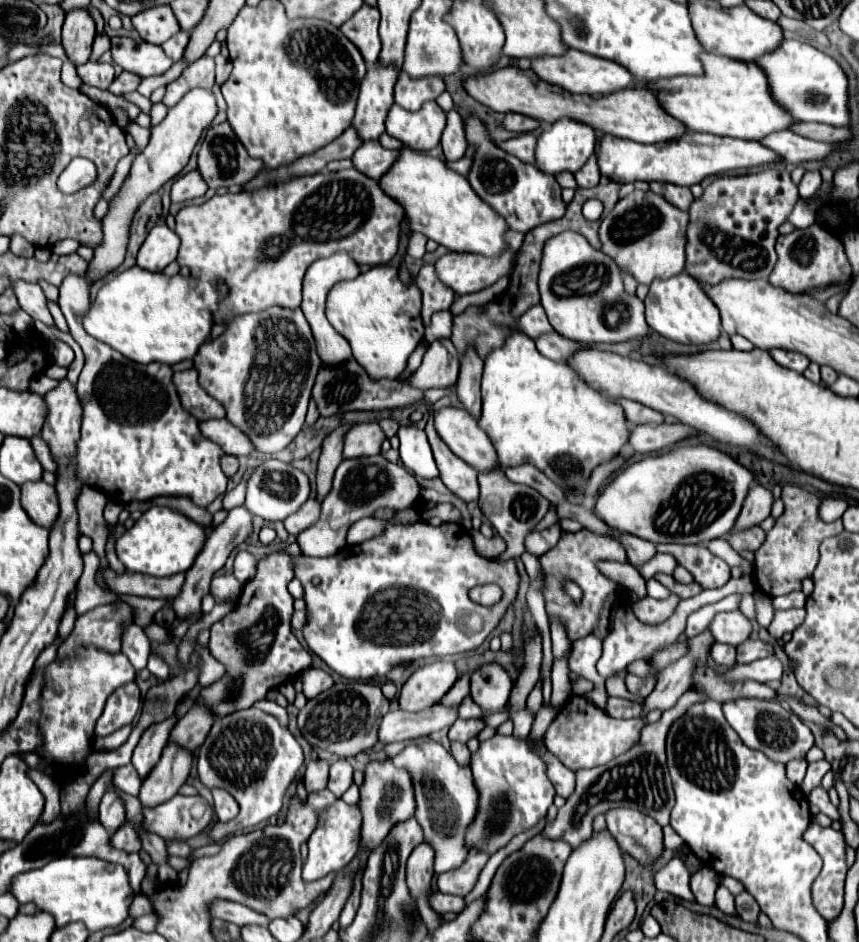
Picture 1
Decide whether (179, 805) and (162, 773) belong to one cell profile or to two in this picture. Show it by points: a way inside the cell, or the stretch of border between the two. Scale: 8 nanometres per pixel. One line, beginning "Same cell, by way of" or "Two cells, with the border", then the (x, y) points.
Two cells, with the border (142, 808), (155, 808), (155, 806), (164, 804), (178, 793)

